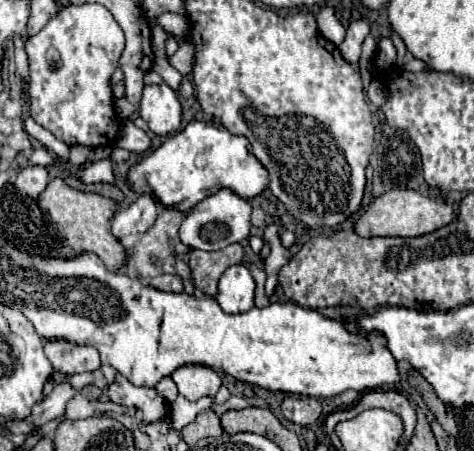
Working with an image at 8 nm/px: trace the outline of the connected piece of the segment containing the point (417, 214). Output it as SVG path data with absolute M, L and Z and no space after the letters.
M393 189L369 205L369 209L357 221L355 233L361 237L419 237L445 227L451 223L451 219L453 207L447 203L437 203L413 189Z

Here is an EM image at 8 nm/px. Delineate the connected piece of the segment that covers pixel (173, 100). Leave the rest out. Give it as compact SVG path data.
M165 83L145 85L139 115L147 121L155 135L169 135L177 131L181 125L181 103L177 93Z

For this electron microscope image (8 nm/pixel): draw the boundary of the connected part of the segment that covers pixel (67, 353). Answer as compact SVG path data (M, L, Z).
M47 341L45 355L51 361L53 369L63 375L97 371L101 367L97 349L91 345L75 345L69 341Z

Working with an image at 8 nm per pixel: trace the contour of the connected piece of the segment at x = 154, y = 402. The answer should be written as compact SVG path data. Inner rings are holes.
M119 373L115 375L115 381L107 387L107 397L117 405L139 409L143 413L145 425L167 419L167 403L155 389L135 387Z

